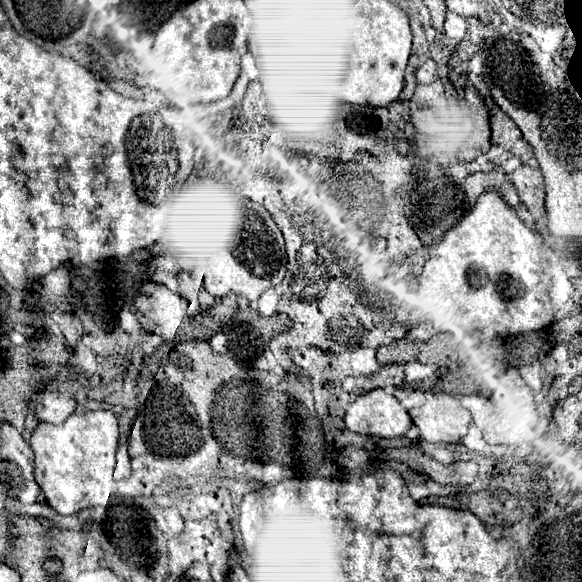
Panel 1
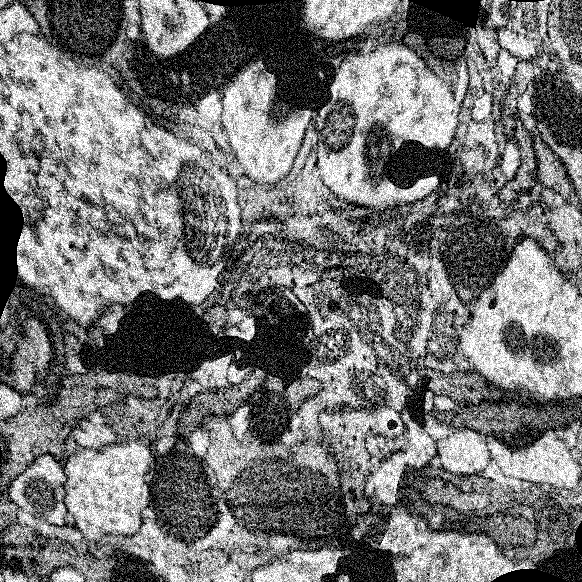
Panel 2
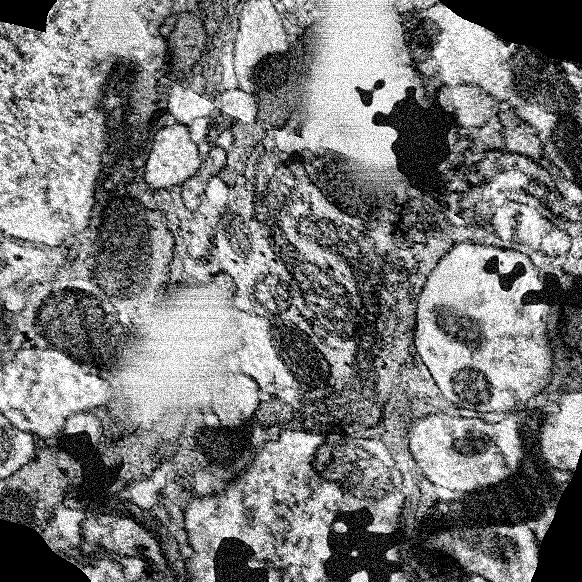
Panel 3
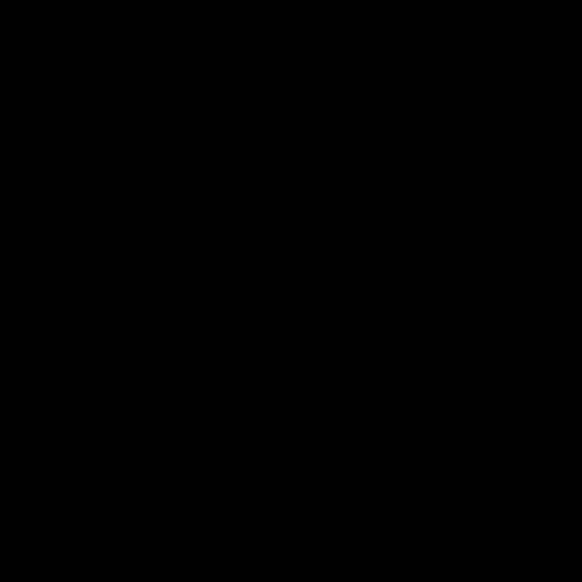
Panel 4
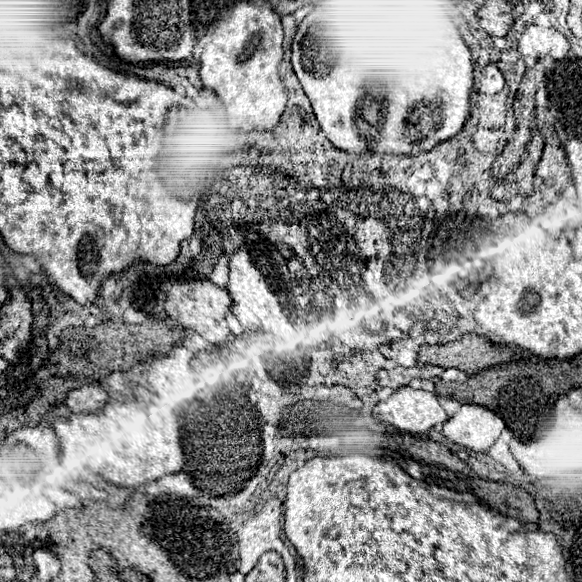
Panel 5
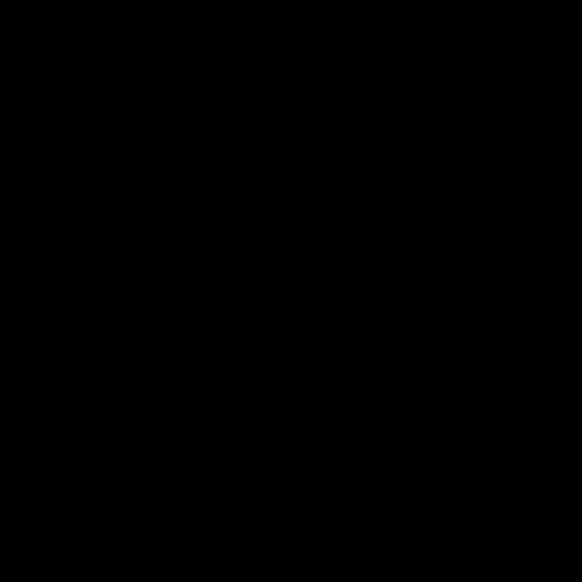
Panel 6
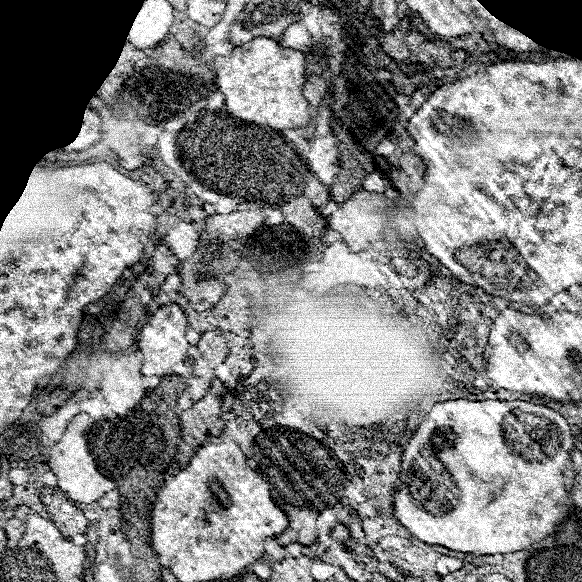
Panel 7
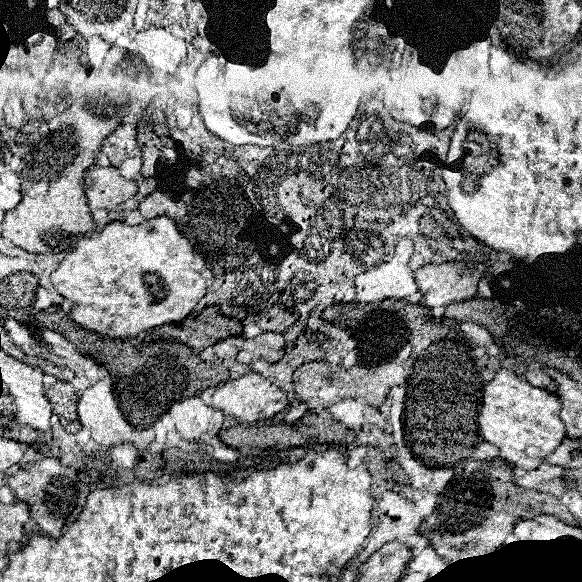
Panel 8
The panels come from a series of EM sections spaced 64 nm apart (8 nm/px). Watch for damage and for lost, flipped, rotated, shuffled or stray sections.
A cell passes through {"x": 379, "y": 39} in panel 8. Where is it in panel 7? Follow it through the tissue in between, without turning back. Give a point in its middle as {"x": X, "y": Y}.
{"x": 492, "y": 477}

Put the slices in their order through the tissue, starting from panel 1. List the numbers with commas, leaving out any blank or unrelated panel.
1, 2, 3, 5, 7, 8

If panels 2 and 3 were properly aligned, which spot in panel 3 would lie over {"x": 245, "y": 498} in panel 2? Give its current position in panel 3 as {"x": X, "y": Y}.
{"x": 116, "y": 288}

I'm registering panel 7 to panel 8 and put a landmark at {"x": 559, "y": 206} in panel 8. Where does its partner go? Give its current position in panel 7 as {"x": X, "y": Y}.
{"x": 482, "y": 170}

